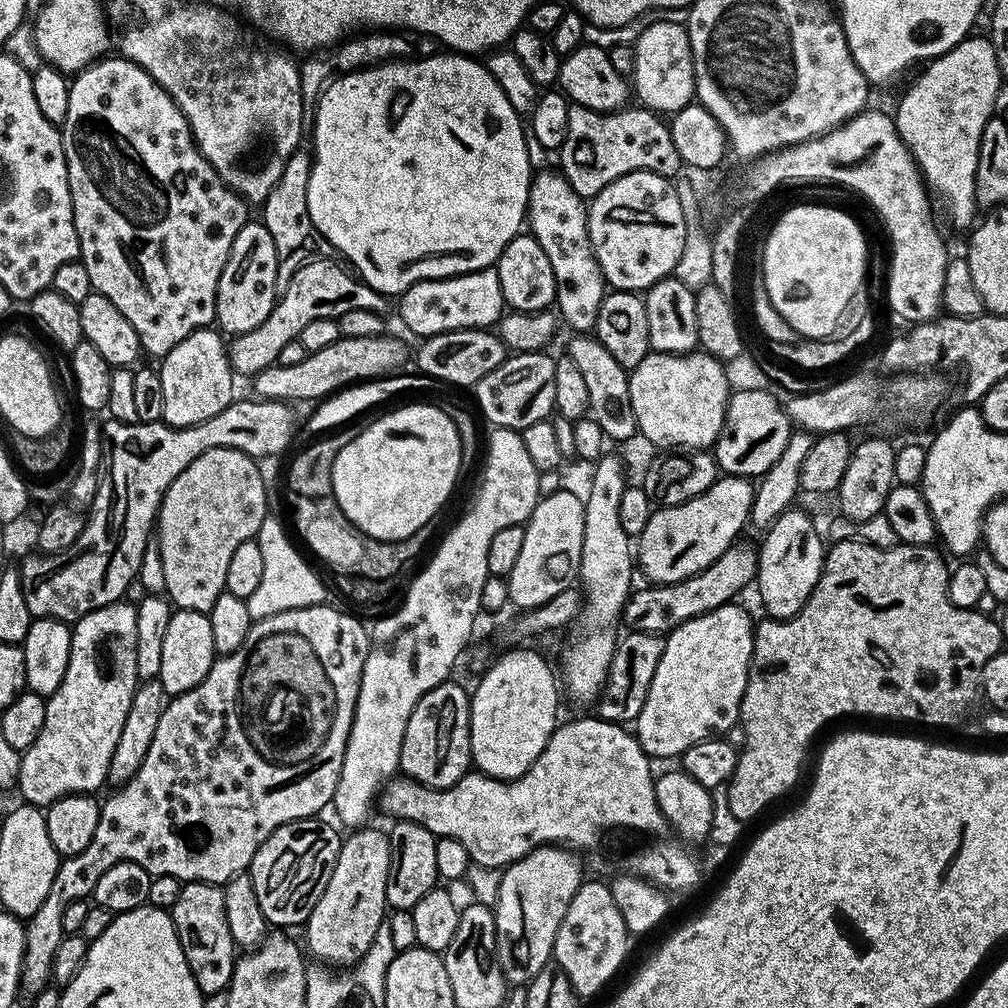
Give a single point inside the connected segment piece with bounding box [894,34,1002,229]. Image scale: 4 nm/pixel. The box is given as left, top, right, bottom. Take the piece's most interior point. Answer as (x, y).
(940, 119)

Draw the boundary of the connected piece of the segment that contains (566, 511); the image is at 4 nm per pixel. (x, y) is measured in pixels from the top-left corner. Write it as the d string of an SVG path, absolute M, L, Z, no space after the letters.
M568 490L540 498L523 530L522 550L506 583L509 601L523 610L531 610L548 604L554 594L562 594L577 579L584 537L583 499Z

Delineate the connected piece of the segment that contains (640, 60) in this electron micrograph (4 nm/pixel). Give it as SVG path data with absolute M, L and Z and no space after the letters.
M660 20L652 24L637 40L636 66L630 80L634 85L634 96L656 112L674 114L687 104L693 103L696 94L696 70L692 62L692 47L688 41L688 30L683 23Z

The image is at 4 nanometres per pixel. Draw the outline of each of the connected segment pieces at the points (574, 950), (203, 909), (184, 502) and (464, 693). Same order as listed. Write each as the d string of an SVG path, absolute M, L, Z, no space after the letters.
M585 879L569 903L564 923L558 926L552 960L555 967L561 968L566 978L570 978L577 997L596 996L623 966L628 956L628 939L630 933L614 902L611 887L600 880Z
M201 880L181 883L178 902L174 902L170 915L176 927L178 942L182 946L182 954L186 954L186 962L190 966L190 974L194 974L198 990L204 993L205 997L221 995L232 981L234 966L238 959L238 949L230 934L230 922L226 922L226 898L223 887L218 884L207 884Z
M215 448L206 450L206 454L198 454L198 458L194 458L194 462L190 462L190 466L186 466L186 470L182 470L174 482L170 482L164 501L160 503L154 536L160 545L165 575L164 592L177 609L212 611L214 602L218 602L220 595L225 592L226 570L234 550L238 550L242 542L253 539L269 515L268 492L264 489L264 480L256 464L259 463L244 452L233 448Z
M449 678L434 686L434 690L427 692L418 702L418 706L414 706L406 722L399 771L405 772L403 775L407 779L425 784L427 788L454 786L457 778L469 771L472 764L470 692L454 681L455 679Z

